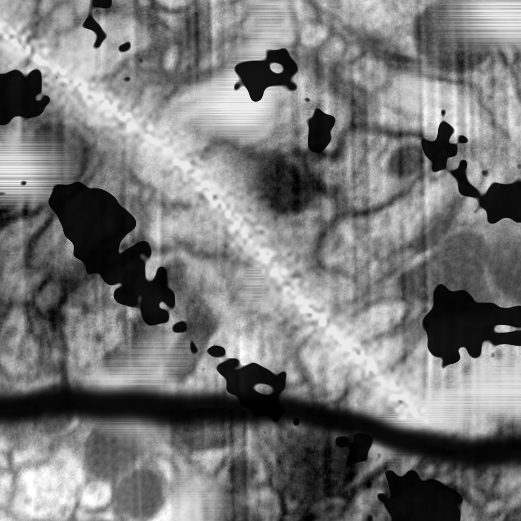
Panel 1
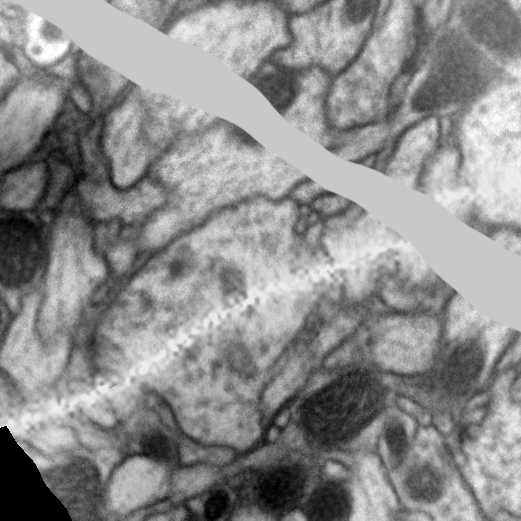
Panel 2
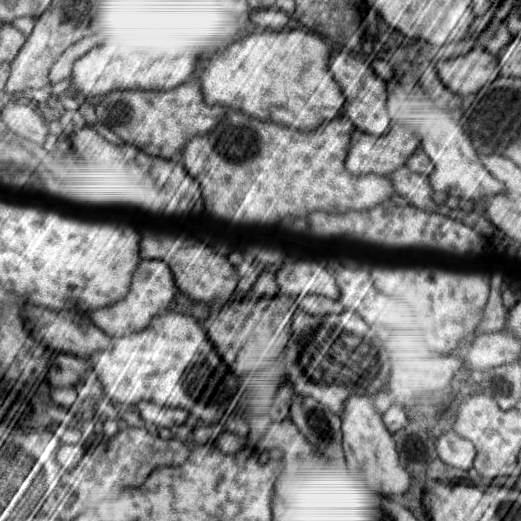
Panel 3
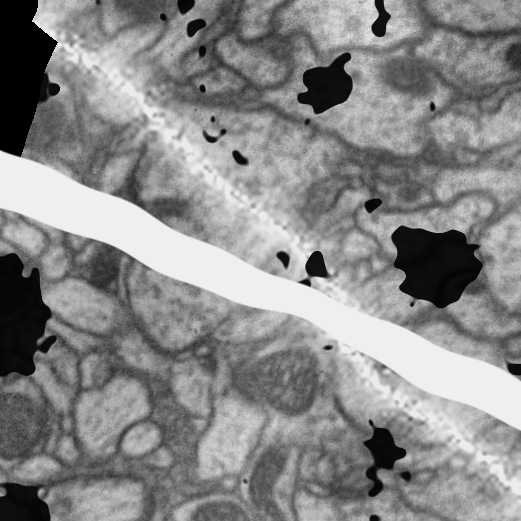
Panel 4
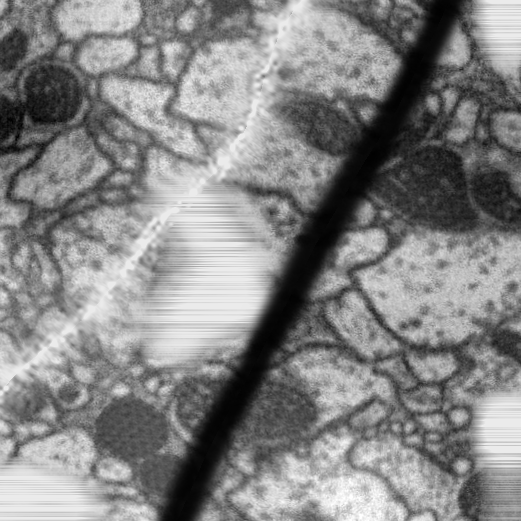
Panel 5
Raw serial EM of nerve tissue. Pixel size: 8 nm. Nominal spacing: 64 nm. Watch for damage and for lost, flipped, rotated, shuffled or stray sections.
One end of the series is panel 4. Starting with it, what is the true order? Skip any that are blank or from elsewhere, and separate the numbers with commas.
4, 3, 2, 1, 5

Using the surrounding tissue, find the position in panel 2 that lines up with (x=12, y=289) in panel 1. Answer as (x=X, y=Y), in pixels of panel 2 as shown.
(x=48, y=378)

